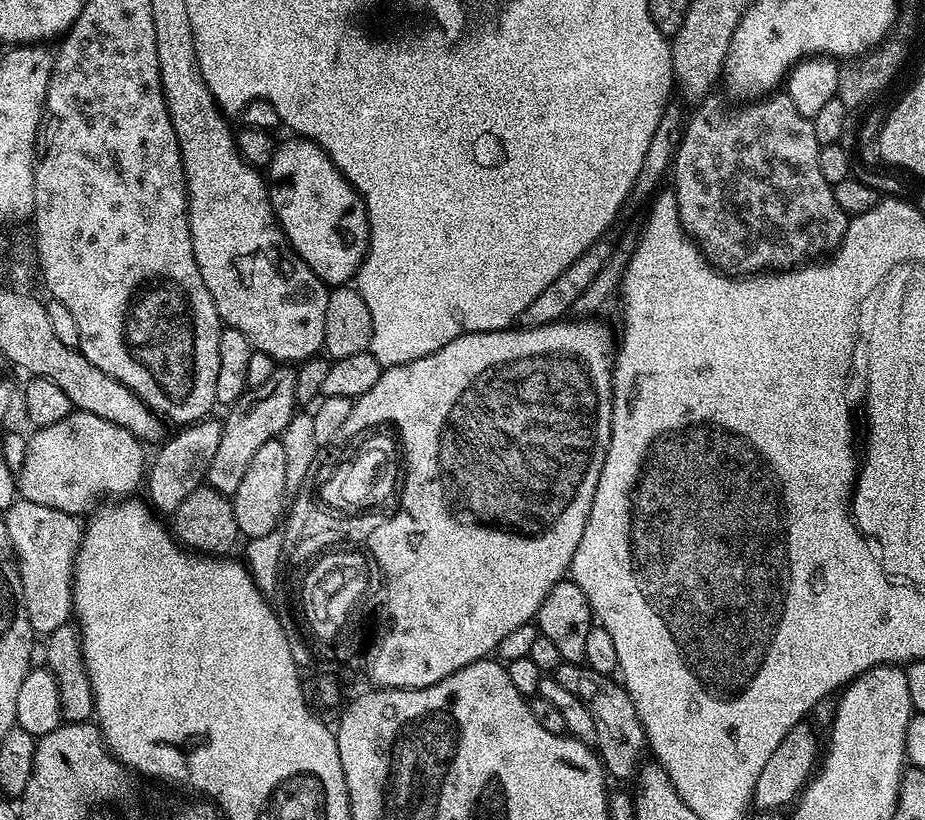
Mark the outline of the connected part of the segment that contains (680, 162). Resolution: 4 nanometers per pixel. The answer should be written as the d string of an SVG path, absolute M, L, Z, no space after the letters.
M716 94L705 96L699 101L697 108L700 109L693 116L691 114L687 117L680 145L677 146L675 159L670 167L670 179L672 178L673 184L671 187L676 194L676 205L684 231L704 253L704 257L712 263L713 268L719 268L721 272L729 276L751 276L763 273L765 270L787 270L819 261L836 251L836 247L844 241L844 235L848 229L850 217L844 213L842 206L838 206L838 202L834 202L833 185L828 184L826 178L822 178L822 170L818 170L818 154L822 145L814 134L811 119L798 114L798 110L794 110L794 102L790 102L787 95L776 95L772 94L767 98L745 103L748 105L740 113L727 108Z

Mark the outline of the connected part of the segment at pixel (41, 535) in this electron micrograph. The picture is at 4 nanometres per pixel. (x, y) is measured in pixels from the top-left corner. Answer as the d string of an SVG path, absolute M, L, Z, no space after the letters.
M23 498L16 499L2 517L9 530L10 542L13 543L14 560L20 572L26 614L30 618L32 631L36 634L40 632L47 634L58 630L58 626L69 623L74 616L72 578L76 571L76 556L80 553L81 521L62 510L54 510L50 506L38 506L38 502L30 502Z

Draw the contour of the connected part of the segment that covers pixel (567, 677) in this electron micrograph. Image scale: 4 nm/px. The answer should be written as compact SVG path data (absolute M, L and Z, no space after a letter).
M581 662L579 664L560 663L556 667L554 678L558 686L570 690L578 702L590 710L594 718L594 726L598 730L598 742L595 747L598 749L598 755L604 762L604 766L609 777L616 780L631 781L637 775L642 761L646 756L648 745L648 736L644 732L642 722L638 718L638 710L634 710L634 702L630 694L625 690L623 683L619 679L598 674L598 670L588 667Z

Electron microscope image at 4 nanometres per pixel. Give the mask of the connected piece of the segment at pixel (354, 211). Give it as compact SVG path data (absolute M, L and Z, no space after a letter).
M288 138L285 142L277 143L276 153L274 158L268 164L266 169L266 183L268 185L268 197L272 203L272 209L276 215L276 220L280 224L280 229L286 234L289 244L291 244L294 251L300 255L302 262L306 262L306 266L310 266L310 270L314 270L314 274L318 274L318 278L323 284L329 286L344 286L355 277L356 273L360 271L360 264L364 260L364 255L368 253L368 211L364 205L364 199L360 197L356 187L352 185L348 179L343 176L338 170L338 166L334 166L334 162L328 157L324 151L312 140L305 140L303 138Z

